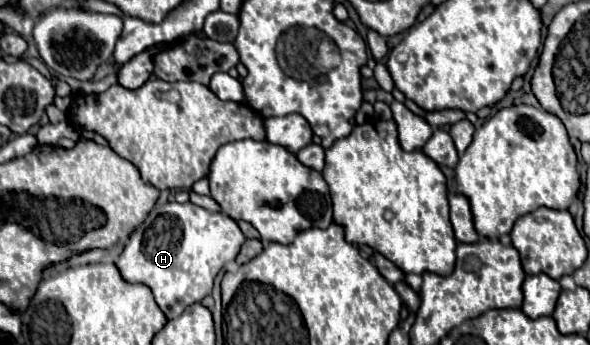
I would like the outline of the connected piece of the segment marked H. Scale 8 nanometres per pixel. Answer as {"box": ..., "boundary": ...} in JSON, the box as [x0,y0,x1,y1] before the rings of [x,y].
{"box":[115,203,245,319],"boundary":[[[165,203],[155,205],[155,209],[147,215],[147,219],[131,233],[129,243],[123,247],[123,253],[117,257],[115,265],[121,273],[121,277],[127,283],[143,283],[153,291],[153,297],[167,319],[179,317],[185,307],[191,303],[199,303],[205,295],[213,289],[213,279],[223,269],[225,263],[233,261],[245,241],[245,235],[241,233],[239,225],[223,213],[211,213],[203,207],[197,207],[193,203]]]}

